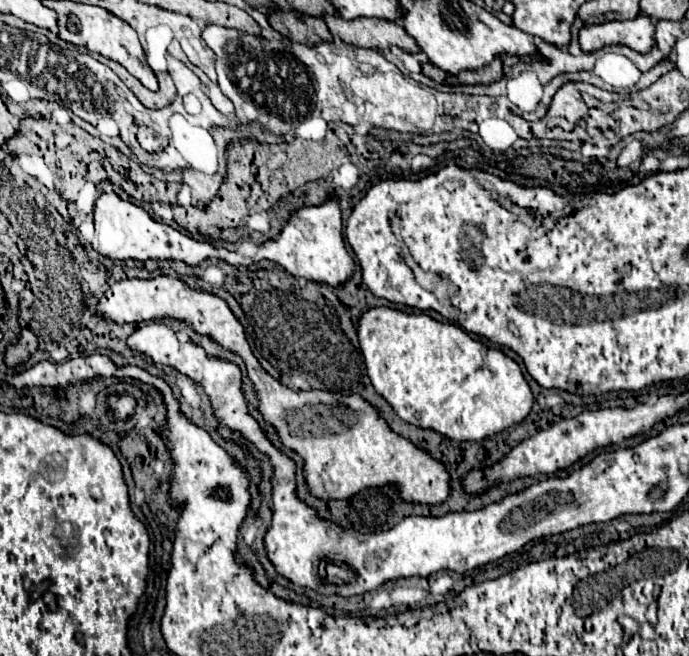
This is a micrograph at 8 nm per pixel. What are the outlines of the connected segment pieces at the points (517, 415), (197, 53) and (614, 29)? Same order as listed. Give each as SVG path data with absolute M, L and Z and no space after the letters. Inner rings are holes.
M381 306L365 312L359 320L359 342L373 388L389 402L401 420L413 426L435 430L455 442L479 442L523 422L531 412L533 394L517 362L501 350L487 348L483 342L473 340L455 324L437 322L427 314L407 314Z
M203 36L195 38L195 40L185 40L185 38L177 38L183 52L187 54L189 62L195 64L197 68L201 68L211 82L217 82L217 74L215 74L215 52L205 44Z
M637 16L635 20L585 26L579 32L579 42L583 52L597 52L605 46L621 44L635 52L647 54L655 44L655 24L647 16Z

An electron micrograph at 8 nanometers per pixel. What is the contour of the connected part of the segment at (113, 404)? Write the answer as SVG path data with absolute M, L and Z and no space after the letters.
M111 396L107 402L117 418L127 418L129 414L133 414L133 398L129 396Z

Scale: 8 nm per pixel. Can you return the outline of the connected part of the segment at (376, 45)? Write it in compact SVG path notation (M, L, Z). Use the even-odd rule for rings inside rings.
M325 16L325 22L333 36L339 36L343 42L357 48L385 50L397 46L411 54L421 50L417 42L405 32L405 28L395 22L383 22L377 18L359 18L359 22L347 22L341 16Z

